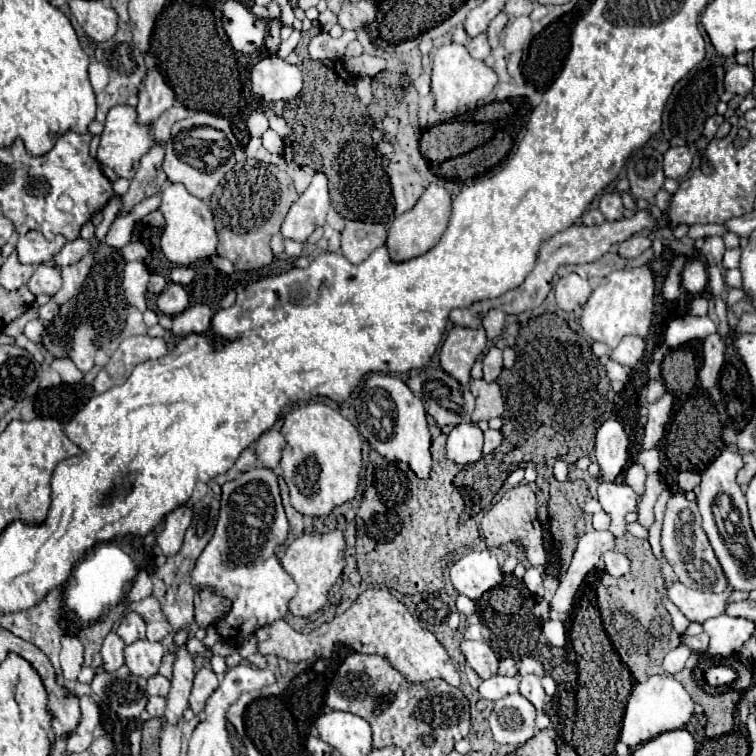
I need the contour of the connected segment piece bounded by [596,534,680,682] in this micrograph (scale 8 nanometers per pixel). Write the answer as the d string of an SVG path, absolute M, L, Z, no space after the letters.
M624 534L616 538L616 550L628 552L630 572L614 578L604 574L596 592L598 592L598 608L602 614L604 628L618 650L622 662L630 668L632 676L638 682L648 680L654 674L662 674L662 658L680 644L678 632L672 628L672 618L668 610L662 606L662 568L654 558L648 540L640 540L632 534Z

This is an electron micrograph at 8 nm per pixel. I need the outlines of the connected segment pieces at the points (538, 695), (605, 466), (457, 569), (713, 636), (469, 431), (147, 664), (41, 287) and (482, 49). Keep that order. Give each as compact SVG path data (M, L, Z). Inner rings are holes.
M528 674L524 678L520 678L520 694L524 698L528 698L538 710L544 708L544 688L540 684L540 676L534 676L534 674Z
M608 418L600 424L600 428L596 432L596 462L602 468L604 480L614 482L616 476L622 472L626 460L628 460L628 436L626 436L622 424L616 418Z
M490 550L464 554L450 566L452 586L470 600L478 600L486 590L498 586L500 580L502 572L496 554Z
M720 614L702 624L702 628L710 634L710 644L706 650L694 650L696 656L734 656L740 652L742 644L752 636L754 622L744 618L732 618L728 614Z
M458 424L448 434L446 442L448 460L458 464L470 464L482 456L482 430L474 424Z
M136 640L134 644L124 648L124 654L126 654L126 666L130 668L132 674L142 676L142 678L152 678L158 674L164 648L160 642Z
M38 264L30 282L28 282L28 290L32 294L48 294L54 296L62 286L62 278L60 278L60 270L56 266L46 266L46 264Z
M480 34L480 36L476 36L476 38L472 38L468 44L466 44L466 48L468 48L468 52L476 58L476 60L484 60L488 54L490 54L490 44L488 44L488 40L486 40L486 34Z

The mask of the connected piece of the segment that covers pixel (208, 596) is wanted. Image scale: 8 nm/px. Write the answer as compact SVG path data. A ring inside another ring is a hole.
M200 592L200 600L194 608L194 620L200 628L208 628L216 622L216 616L224 612L224 600L212 596L212 592Z

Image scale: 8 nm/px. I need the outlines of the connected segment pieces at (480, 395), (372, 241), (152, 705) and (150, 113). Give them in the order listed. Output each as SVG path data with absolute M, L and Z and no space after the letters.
M470 380L470 392L476 398L476 408L472 414L474 422L480 420L490 420L496 416L502 416L504 412L504 398L500 392L500 386L496 382L486 382L486 380Z
M348 220L342 230L342 254L352 262L364 262L372 250L380 244L386 244L386 226L384 224L368 224L358 220Z
M156 696L156 698L148 698L148 704L146 704L146 710L148 710L148 714L150 716L154 716L154 718L162 718L164 716L164 708L166 708L166 698L160 698L160 696Z
M152 68L144 80L144 88L138 92L138 124L154 124L162 112L166 112L174 104L174 92L164 82L162 74Z

